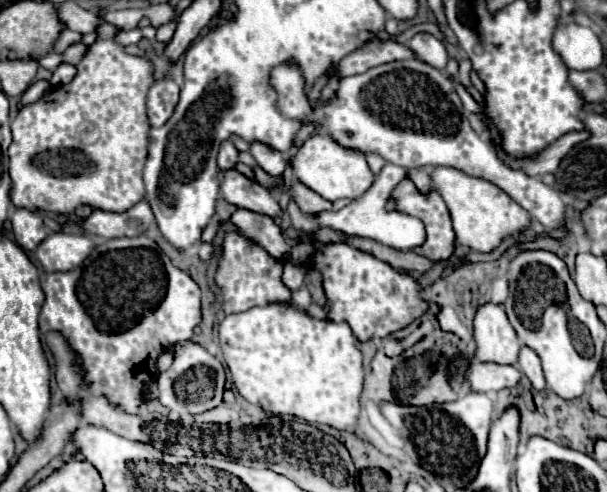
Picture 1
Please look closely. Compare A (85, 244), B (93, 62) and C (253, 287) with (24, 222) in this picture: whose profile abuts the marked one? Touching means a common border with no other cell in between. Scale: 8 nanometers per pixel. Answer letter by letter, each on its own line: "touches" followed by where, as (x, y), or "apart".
A: touches (40, 242)
B: touches (28, 210)
C: apart

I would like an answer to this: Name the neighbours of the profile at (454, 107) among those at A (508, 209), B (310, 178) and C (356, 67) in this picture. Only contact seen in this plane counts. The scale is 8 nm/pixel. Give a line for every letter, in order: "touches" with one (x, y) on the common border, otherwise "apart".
A: touches (491, 182)
B: touches (342, 144)
C: touches (377, 66)

